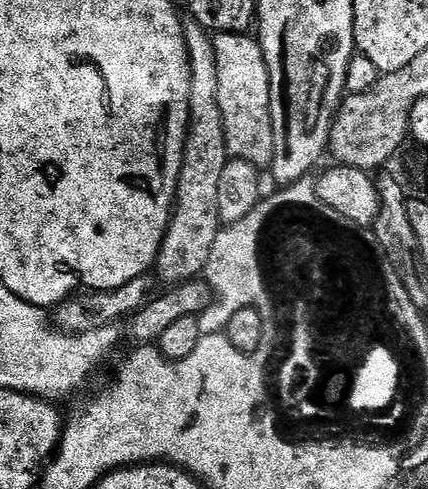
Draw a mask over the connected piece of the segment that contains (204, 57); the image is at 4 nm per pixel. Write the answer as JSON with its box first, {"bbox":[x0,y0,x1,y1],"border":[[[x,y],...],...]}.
{"bbox":[154,22,229,285],"border":[[[184,22],[183,37],[187,46],[187,56],[191,62],[191,88],[189,89],[189,121],[187,140],[183,150],[183,164],[179,174],[179,188],[175,191],[175,205],[171,212],[171,222],[159,255],[155,258],[154,274],[159,274],[163,285],[186,283],[196,278],[204,270],[209,257],[210,246],[221,230],[217,213],[217,188],[221,172],[229,158],[225,145],[223,114],[217,105],[217,61],[212,36],[200,23]]]}

